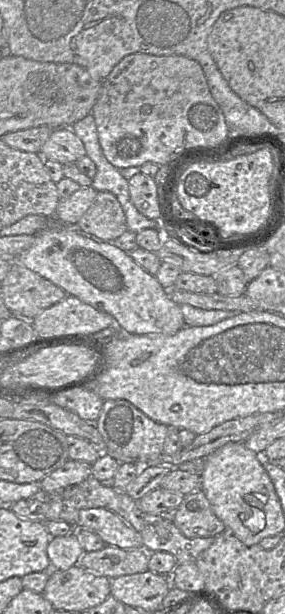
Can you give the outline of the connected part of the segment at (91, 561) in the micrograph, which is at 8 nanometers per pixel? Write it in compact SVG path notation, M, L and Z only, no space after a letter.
M106 546L97 551L84 552L79 565L96 574L113 579L148 570L149 553L142 548L123 549Z

